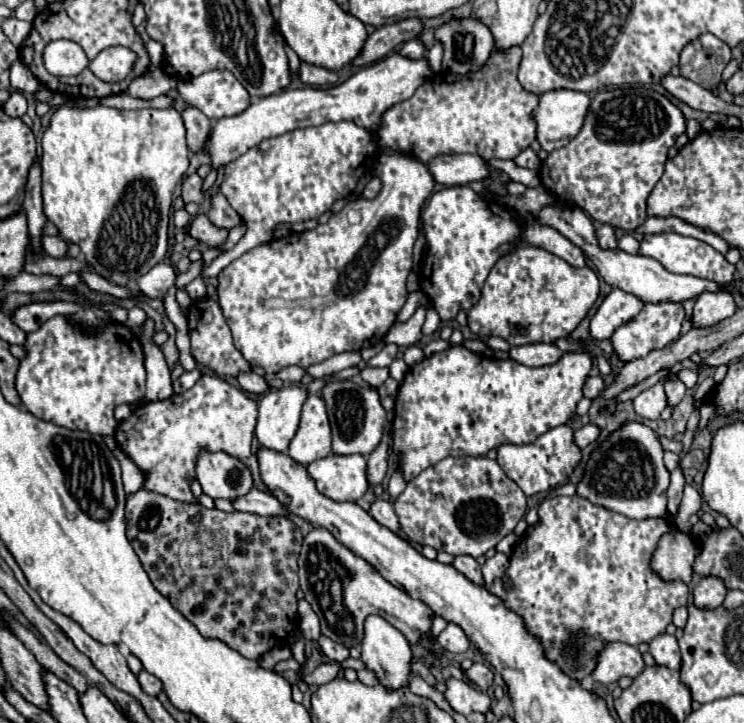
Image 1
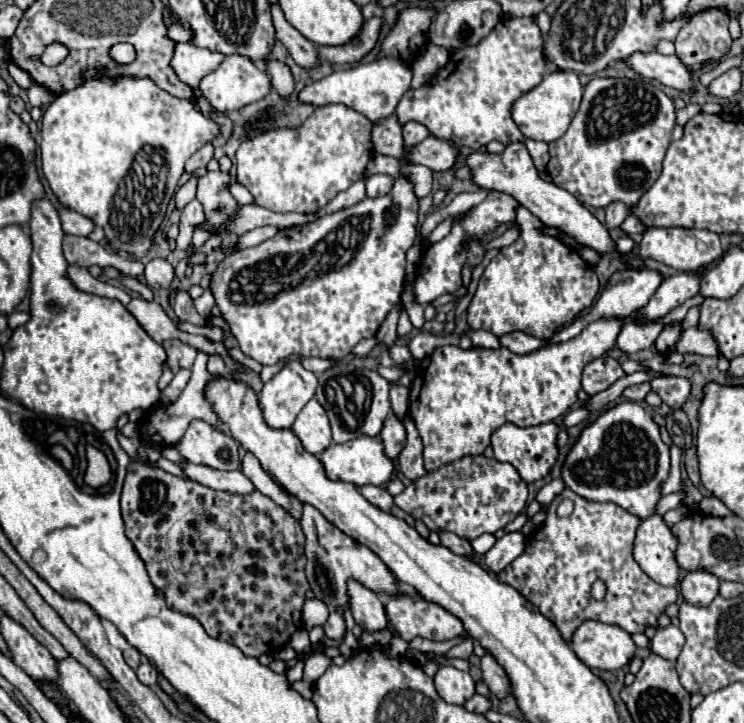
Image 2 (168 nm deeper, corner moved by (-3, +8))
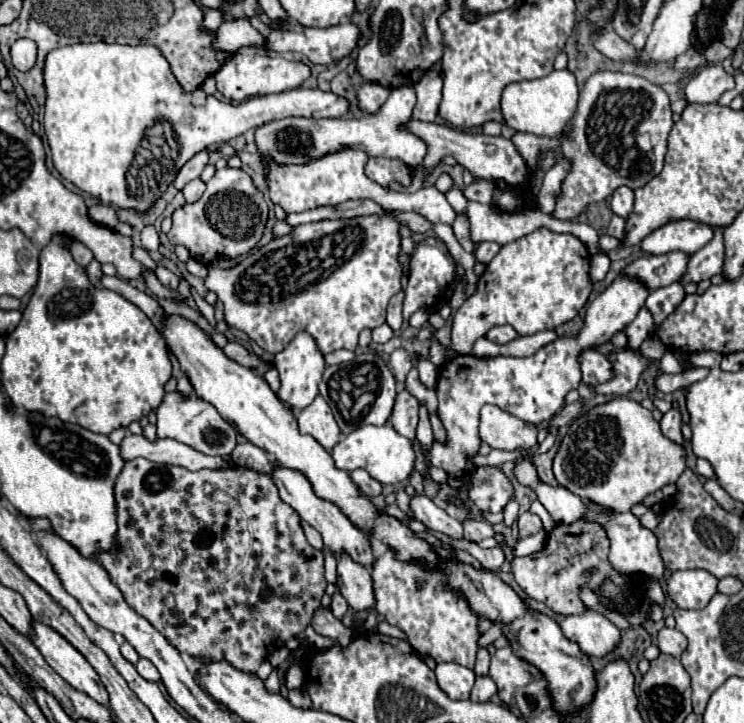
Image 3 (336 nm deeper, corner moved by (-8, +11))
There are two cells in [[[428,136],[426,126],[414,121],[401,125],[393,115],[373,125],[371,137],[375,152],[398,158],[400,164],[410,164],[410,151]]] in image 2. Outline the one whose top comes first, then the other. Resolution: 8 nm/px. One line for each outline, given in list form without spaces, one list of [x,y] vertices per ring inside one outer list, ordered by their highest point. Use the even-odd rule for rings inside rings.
[[[396,115],[373,125],[371,137],[375,152],[394,158],[403,156],[403,130]]]
[[[406,122],[402,125],[403,130],[403,156],[398,157],[400,164],[410,164],[409,153],[413,151],[417,144],[421,144],[425,138],[428,138],[429,131],[426,126],[418,124],[418,122]]]

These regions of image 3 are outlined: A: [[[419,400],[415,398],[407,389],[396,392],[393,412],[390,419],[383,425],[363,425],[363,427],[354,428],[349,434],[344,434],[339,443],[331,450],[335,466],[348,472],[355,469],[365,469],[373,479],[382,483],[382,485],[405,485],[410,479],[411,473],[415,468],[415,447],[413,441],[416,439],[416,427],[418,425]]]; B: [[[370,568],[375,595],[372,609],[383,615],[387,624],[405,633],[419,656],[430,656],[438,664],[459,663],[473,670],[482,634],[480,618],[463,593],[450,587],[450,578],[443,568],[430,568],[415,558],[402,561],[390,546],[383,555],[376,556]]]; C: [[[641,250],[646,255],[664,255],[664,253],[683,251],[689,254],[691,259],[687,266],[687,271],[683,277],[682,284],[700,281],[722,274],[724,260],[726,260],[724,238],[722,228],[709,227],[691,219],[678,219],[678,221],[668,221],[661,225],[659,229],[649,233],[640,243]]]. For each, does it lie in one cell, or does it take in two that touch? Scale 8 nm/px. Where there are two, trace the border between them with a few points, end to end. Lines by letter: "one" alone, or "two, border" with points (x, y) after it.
A: two, border (388, 421), (398, 432), (412, 441)
B: one
C: two, border (712, 228), (711, 238), (691, 256)

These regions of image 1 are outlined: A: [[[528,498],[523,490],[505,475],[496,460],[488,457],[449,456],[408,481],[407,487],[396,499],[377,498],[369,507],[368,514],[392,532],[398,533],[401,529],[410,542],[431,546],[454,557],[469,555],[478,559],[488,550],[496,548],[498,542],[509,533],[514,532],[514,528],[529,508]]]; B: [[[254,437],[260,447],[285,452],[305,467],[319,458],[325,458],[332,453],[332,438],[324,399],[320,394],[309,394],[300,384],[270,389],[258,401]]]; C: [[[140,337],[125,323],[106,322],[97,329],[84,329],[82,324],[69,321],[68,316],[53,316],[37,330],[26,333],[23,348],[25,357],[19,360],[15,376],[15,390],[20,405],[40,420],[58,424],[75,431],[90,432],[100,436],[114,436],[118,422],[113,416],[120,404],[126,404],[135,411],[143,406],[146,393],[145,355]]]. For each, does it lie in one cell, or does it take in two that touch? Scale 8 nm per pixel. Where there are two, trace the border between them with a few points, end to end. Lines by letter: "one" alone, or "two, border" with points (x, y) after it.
A: two, border (392, 500), (391, 503), (400, 528)
B: two, border (309, 394), (301, 408), (296, 432), (292, 436), (286, 452)
C: one

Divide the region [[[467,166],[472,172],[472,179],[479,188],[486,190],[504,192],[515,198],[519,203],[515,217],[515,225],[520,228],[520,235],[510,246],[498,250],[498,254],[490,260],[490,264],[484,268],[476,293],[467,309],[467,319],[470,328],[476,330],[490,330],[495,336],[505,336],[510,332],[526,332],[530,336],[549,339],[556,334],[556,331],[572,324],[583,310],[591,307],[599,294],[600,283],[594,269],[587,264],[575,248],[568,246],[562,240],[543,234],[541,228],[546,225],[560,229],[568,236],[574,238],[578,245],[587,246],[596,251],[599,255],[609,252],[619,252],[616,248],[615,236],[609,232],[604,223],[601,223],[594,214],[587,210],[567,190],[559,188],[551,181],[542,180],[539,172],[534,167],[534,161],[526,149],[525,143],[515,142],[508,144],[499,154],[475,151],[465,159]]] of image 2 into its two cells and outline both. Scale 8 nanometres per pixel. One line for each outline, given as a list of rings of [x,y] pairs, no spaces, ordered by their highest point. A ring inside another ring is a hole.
[[[515,142],[508,144],[499,154],[489,154],[489,152],[475,151],[465,159],[467,166],[472,172],[472,179],[479,188],[486,190],[504,192],[515,198],[519,205],[524,206],[531,214],[534,214],[540,222],[547,227],[560,229],[568,236],[574,238],[578,245],[587,246],[596,251],[599,255],[609,252],[619,252],[616,248],[615,236],[609,232],[604,223],[601,223],[594,214],[587,210],[571,195],[567,190],[559,188],[551,181],[542,180],[539,172],[534,167],[534,161],[526,149],[525,143]]]
[[[519,205],[517,208],[514,224],[520,228],[520,235],[510,246],[499,249],[498,254],[484,268],[476,293],[467,309],[467,323],[471,329],[490,330],[498,337],[521,331],[530,336],[549,339],[556,331],[572,324],[583,310],[595,303],[597,294],[601,291],[599,279],[575,248],[558,238],[543,234],[541,228],[545,224],[524,206]]]

